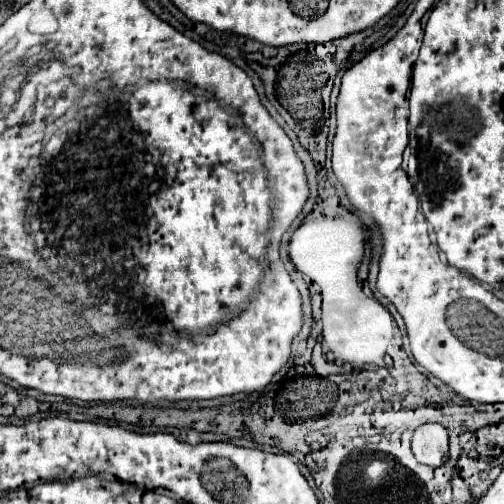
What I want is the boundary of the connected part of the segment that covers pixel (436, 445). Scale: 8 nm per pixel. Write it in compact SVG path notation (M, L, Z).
M424 423L412 435L412 451L424 465L438 467L448 459L448 433L440 423Z

